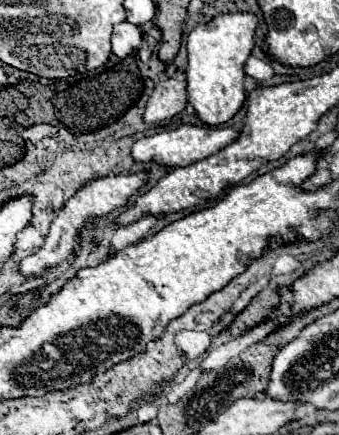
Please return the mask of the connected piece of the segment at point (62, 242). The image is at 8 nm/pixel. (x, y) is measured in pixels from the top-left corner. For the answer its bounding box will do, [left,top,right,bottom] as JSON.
[19,172,147,276]

